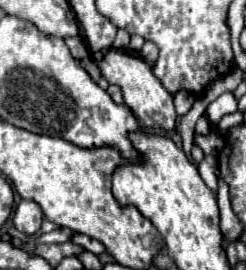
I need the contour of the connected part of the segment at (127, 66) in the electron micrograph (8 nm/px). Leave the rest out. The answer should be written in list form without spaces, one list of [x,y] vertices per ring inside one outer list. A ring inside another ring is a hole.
[[[108,49],[102,57],[102,61],[98,63],[102,75],[108,79],[108,83],[114,83],[122,89],[124,93],[124,103],[130,107],[130,111],[134,113],[134,117],[146,127],[146,129],[174,129],[176,125],[176,110],[173,98],[169,92],[163,87],[160,79],[152,73],[152,67],[134,53],[122,51],[122,49]]]

